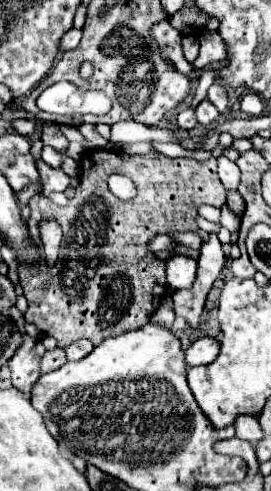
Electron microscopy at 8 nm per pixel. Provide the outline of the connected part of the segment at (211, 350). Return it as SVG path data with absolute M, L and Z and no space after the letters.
M198 338L190 348L186 350L186 362L190 366L200 366L200 364L210 364L220 352L220 342L216 338Z

